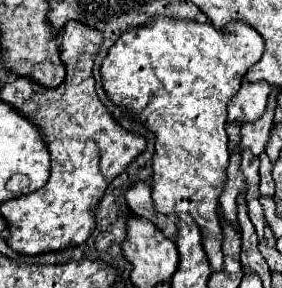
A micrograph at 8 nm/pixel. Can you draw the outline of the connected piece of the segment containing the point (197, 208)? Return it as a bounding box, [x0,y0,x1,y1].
[101,16,265,270]

